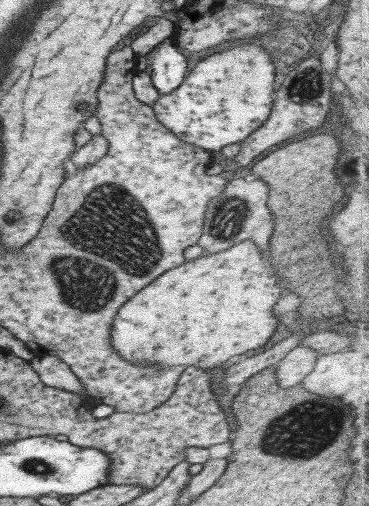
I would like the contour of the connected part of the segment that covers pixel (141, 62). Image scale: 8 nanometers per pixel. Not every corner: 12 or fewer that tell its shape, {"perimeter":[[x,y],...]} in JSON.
{"perimeter":[[172,36],[136,57],[158,96],[181,84],[187,62]]}

